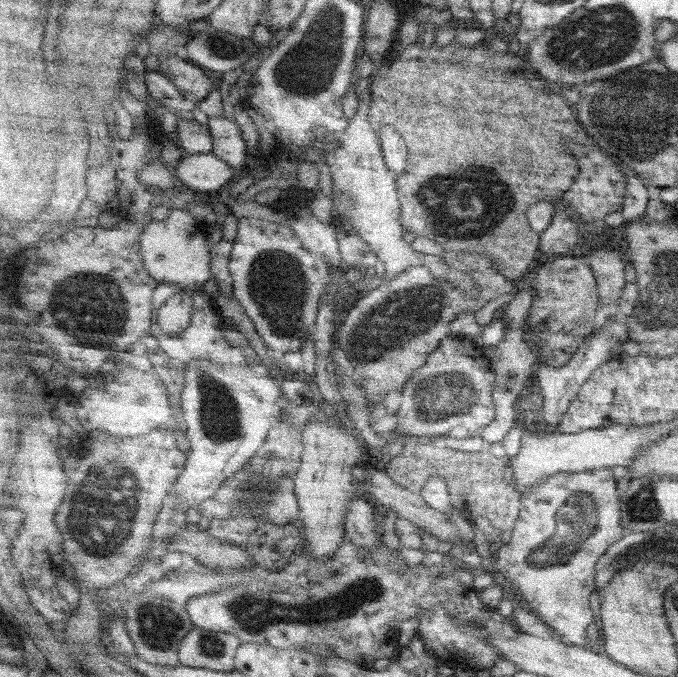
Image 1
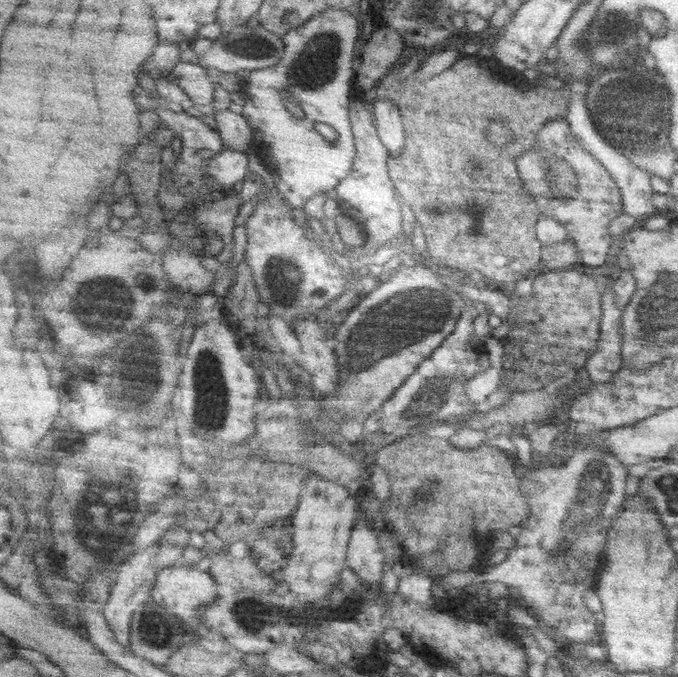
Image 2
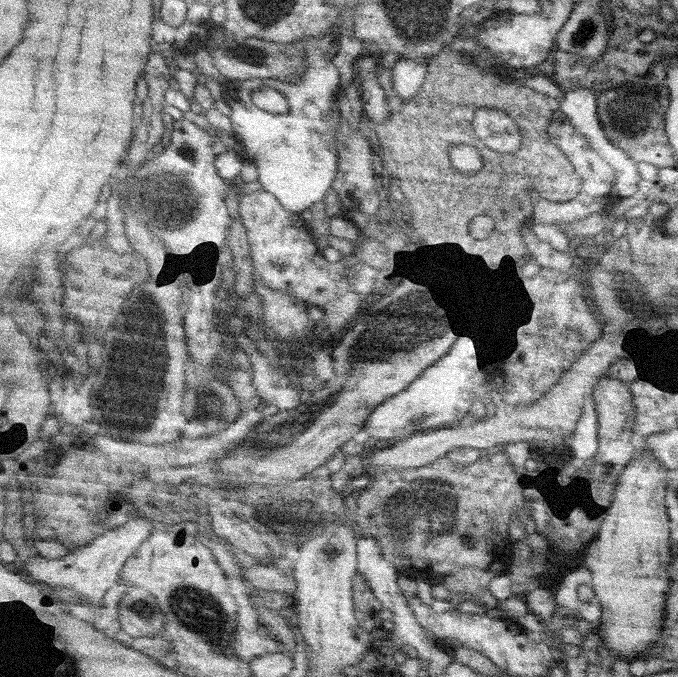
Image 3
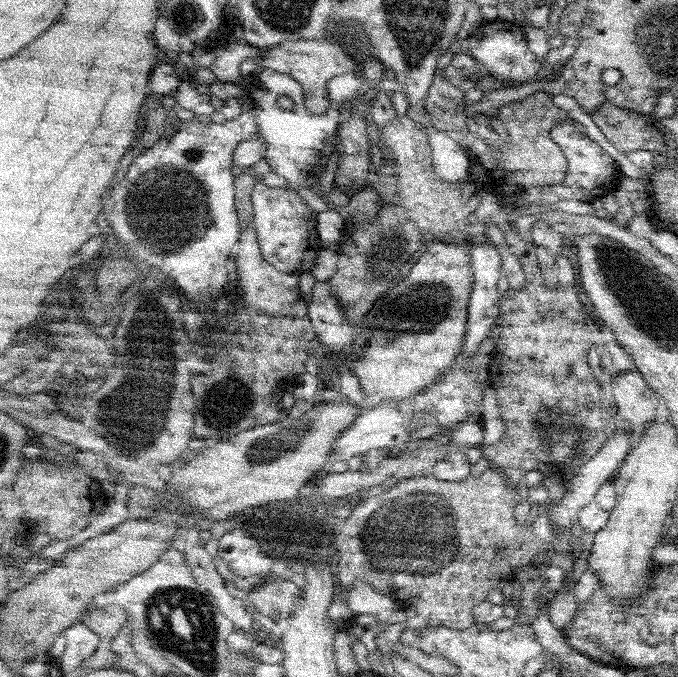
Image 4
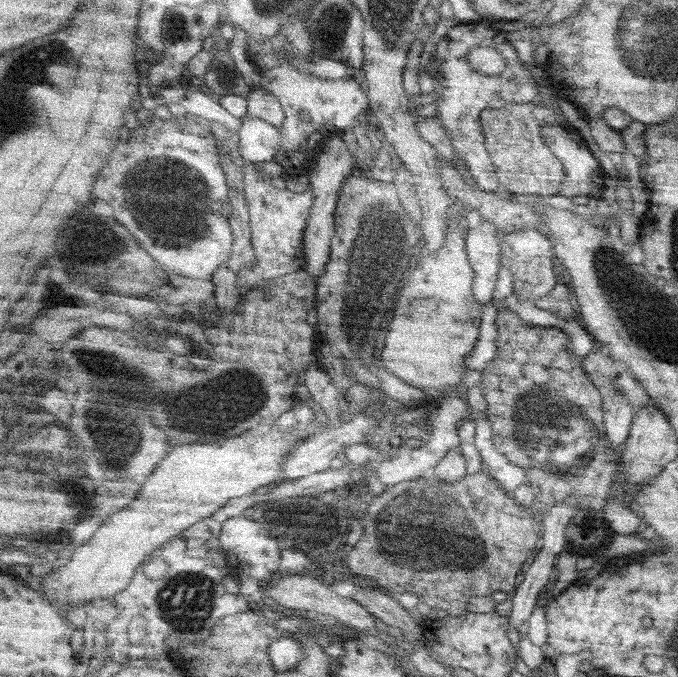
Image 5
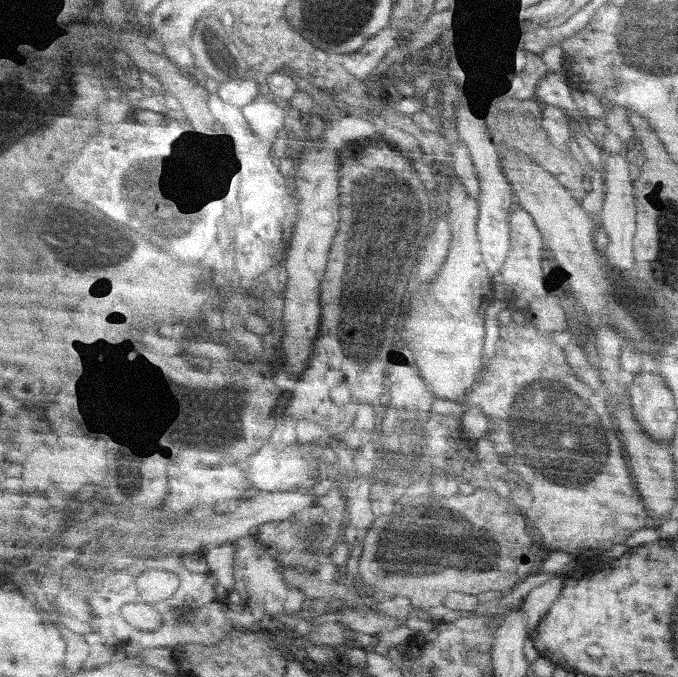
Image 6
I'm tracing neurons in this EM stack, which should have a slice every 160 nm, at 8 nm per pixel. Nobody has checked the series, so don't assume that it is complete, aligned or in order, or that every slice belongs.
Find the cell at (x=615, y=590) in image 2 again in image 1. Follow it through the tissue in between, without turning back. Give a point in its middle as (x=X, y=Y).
(x=636, y=634)

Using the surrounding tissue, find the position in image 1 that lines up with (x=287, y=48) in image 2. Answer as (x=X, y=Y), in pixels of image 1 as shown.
(x=285, y=48)

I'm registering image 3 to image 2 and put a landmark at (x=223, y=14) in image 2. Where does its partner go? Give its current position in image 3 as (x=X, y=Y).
(x=211, y=22)

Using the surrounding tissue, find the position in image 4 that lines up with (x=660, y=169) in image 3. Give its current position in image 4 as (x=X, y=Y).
(x=658, y=164)

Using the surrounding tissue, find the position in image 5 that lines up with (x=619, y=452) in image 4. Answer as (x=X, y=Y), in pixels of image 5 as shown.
(x=605, y=454)

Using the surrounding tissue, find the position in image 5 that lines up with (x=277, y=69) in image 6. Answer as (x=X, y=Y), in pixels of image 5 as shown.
(x=274, y=76)

